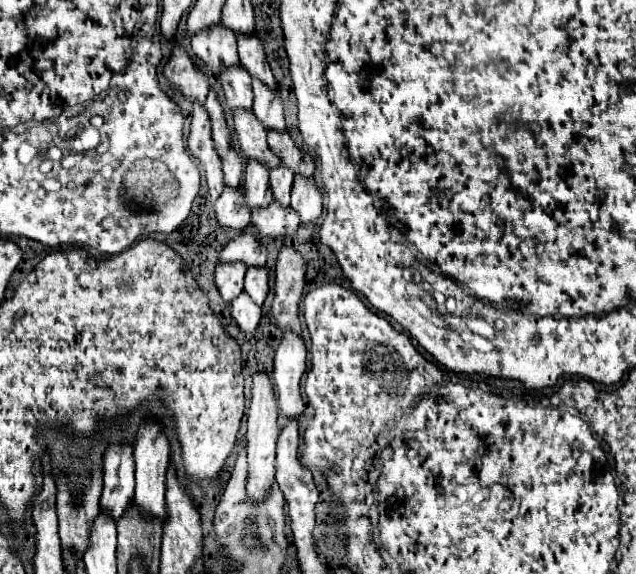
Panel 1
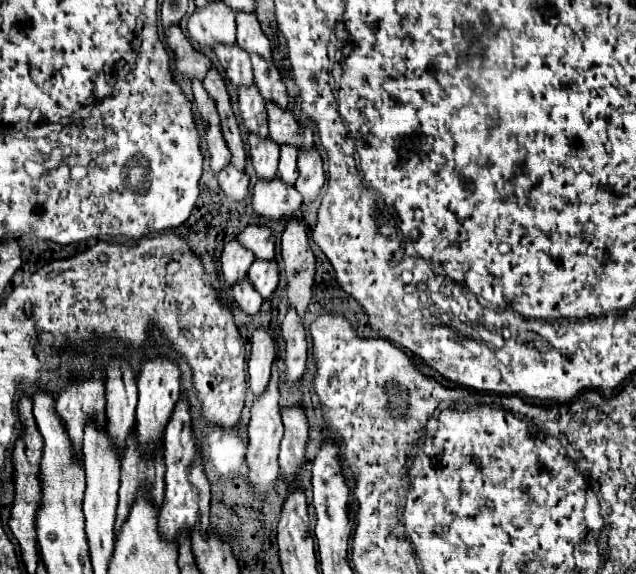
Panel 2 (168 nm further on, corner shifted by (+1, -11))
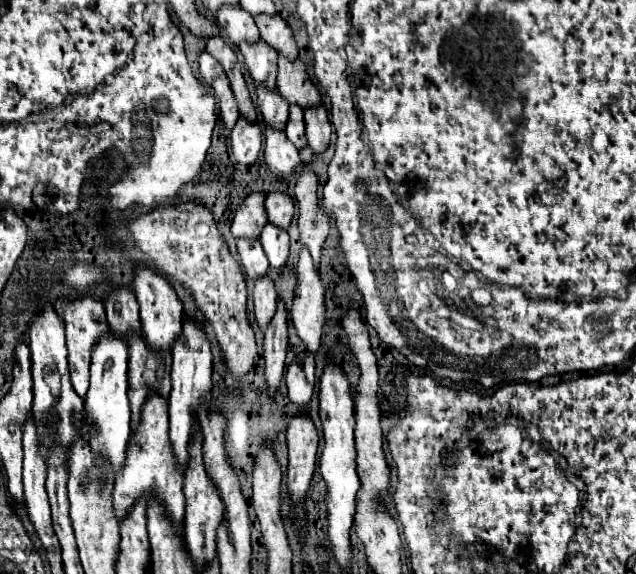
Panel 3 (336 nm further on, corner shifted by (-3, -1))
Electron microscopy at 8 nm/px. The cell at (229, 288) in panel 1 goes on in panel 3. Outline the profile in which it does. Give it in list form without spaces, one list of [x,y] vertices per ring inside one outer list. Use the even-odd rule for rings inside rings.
[[[254,190],[250,192],[244,202],[238,206],[234,222],[232,222],[232,234],[236,238],[244,236],[244,238],[258,238],[264,224],[268,222],[266,214],[264,214],[264,198],[266,192],[262,190]]]

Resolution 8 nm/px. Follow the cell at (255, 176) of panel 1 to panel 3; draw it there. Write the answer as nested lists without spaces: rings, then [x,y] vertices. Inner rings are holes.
[[[258,86],[256,94],[258,94],[260,112],[262,112],[266,124],[270,124],[276,130],[284,130],[286,120],[288,120],[288,102],[284,102],[284,98],[280,98],[280,94],[276,94],[276,88]]]

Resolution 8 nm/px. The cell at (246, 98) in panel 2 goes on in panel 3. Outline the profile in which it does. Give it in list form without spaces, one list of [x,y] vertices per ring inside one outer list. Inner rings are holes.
[[[258,40],[252,46],[244,42],[244,46],[240,46],[240,52],[256,82],[264,82],[266,86],[276,86],[278,54],[276,50],[272,50],[272,46],[264,46],[264,40]]]

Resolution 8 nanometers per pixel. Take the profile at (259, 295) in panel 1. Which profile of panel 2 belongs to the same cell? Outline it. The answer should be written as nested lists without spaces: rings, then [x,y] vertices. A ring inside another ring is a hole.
[[[254,260],[254,264],[248,270],[248,280],[252,282],[252,286],[256,288],[256,292],[260,292],[260,296],[264,300],[268,300],[272,296],[272,292],[278,286],[278,264],[266,262],[266,260]]]

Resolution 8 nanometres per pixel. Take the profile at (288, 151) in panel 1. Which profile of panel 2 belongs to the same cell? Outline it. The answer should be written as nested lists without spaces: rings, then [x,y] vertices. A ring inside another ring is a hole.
[[[268,104],[266,110],[268,110],[270,138],[276,140],[278,146],[292,144],[298,150],[310,150],[314,146],[312,130],[302,130],[288,110],[280,110],[274,104]]]

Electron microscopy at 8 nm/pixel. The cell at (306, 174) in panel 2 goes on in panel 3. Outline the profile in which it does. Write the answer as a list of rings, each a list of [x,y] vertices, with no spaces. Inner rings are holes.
[[[320,102],[320,106],[312,106],[312,110],[304,110],[304,120],[306,120],[308,146],[312,148],[314,154],[322,154],[328,148],[332,134],[332,126],[324,104]]]

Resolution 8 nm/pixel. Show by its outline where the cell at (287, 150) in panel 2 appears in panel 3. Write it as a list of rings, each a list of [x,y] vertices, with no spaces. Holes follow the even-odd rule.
[[[290,106],[290,118],[286,122],[286,136],[302,148],[306,144],[306,134],[304,134],[304,110],[300,106]]]

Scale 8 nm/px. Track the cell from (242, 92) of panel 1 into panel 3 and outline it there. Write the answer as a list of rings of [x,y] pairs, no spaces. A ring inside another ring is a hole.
[[[240,4],[238,6],[220,6],[216,20],[218,20],[218,26],[222,28],[224,36],[234,46],[238,46],[244,40],[256,42],[260,38],[256,24],[254,24],[254,18]]]

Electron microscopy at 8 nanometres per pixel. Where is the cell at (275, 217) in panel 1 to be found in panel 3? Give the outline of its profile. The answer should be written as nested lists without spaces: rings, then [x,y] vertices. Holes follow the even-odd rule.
[[[266,130],[264,132],[264,138],[266,138],[266,144],[264,144],[266,164],[280,178],[288,176],[290,172],[294,172],[294,170],[298,170],[302,166],[300,156],[298,156],[298,150],[286,138],[286,132],[280,130],[280,134],[276,134],[276,130]]]

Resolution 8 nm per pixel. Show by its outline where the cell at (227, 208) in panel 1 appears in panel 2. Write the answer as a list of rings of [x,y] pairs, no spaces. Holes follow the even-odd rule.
[[[228,164],[220,174],[218,174],[218,184],[220,190],[232,200],[232,202],[242,202],[248,198],[250,190],[248,190],[248,176],[246,172],[238,172],[236,168],[232,168],[232,164]]]

